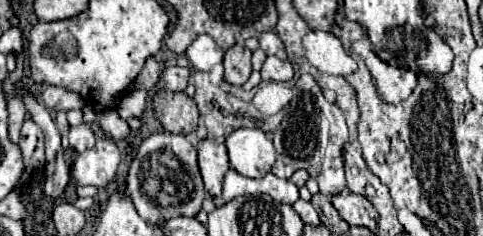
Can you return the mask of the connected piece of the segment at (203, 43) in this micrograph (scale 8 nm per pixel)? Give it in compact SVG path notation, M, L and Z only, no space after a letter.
M199 35L199 39L195 39L191 43L191 47L185 51L185 55L189 57L191 65L197 71L209 71L213 65L223 61L225 51L209 35Z

